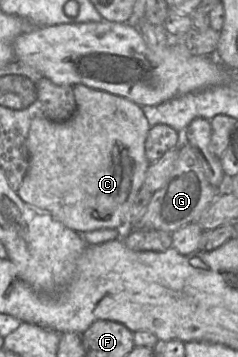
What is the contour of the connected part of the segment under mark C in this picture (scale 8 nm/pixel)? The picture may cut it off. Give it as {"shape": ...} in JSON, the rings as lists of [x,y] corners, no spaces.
{"shape":[[[83,84],[73,86],[73,91],[76,101],[76,112],[71,119],[65,122],[55,122],[37,117],[32,120],[28,134],[29,167],[17,193],[25,203],[49,212],[55,220],[78,233],[102,228],[123,229],[123,232],[126,233],[126,214],[143,186],[146,171],[150,165],[145,155],[145,141],[151,127],[142,111],[142,107],[127,98],[93,89]]]}

